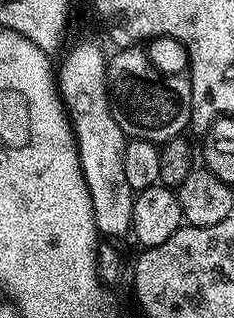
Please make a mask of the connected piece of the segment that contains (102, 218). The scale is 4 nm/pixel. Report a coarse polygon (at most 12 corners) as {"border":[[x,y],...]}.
{"border":[[79,40],[55,67],[97,234],[130,234],[127,137],[109,108],[107,55]]}

